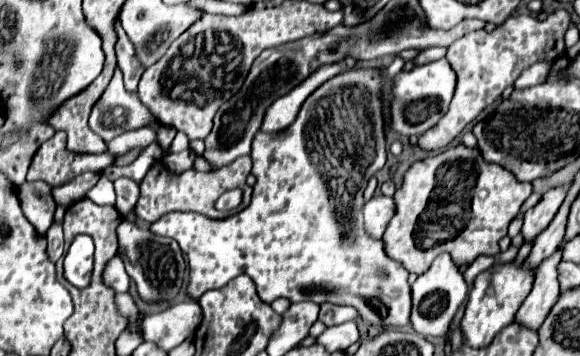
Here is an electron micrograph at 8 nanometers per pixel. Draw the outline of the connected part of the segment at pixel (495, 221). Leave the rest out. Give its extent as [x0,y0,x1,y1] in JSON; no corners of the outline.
[384,145,532,275]

